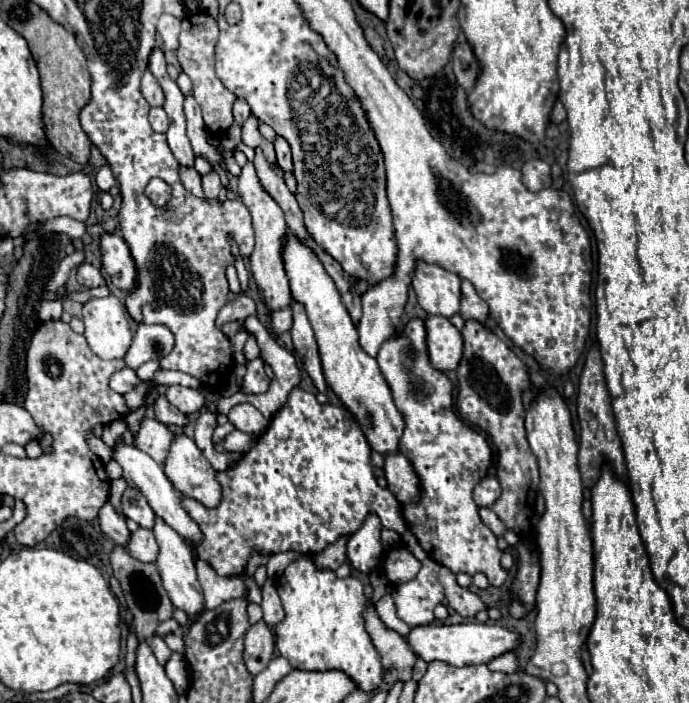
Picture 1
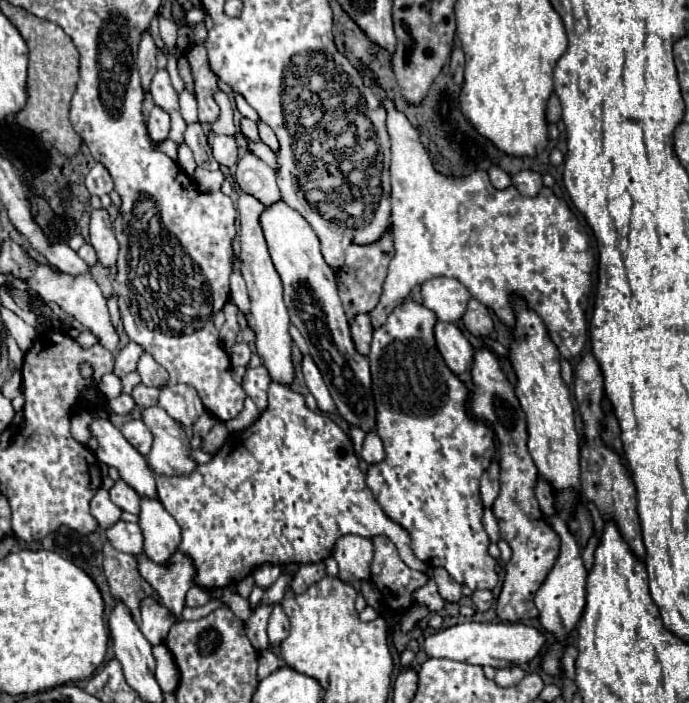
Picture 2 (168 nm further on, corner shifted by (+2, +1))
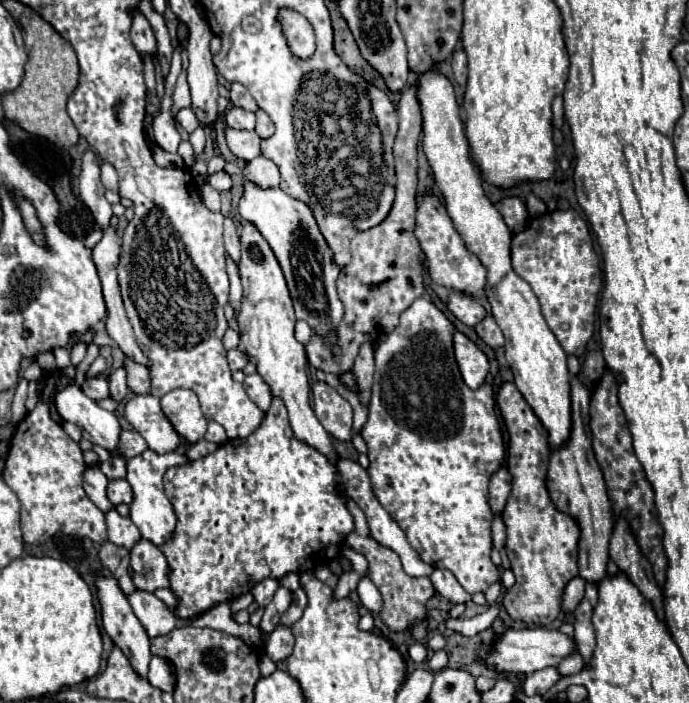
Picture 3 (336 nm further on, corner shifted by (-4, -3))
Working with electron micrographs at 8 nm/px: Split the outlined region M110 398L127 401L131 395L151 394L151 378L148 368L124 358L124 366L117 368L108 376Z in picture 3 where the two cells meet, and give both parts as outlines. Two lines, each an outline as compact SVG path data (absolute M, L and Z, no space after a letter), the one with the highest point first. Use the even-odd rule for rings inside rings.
M124 358L124 366L127 370L127 385L131 395L151 394L151 378L148 368Z
M125 366L117 368L108 376L110 398L118 401L127 401L130 396L130 389L127 385L127 370Z

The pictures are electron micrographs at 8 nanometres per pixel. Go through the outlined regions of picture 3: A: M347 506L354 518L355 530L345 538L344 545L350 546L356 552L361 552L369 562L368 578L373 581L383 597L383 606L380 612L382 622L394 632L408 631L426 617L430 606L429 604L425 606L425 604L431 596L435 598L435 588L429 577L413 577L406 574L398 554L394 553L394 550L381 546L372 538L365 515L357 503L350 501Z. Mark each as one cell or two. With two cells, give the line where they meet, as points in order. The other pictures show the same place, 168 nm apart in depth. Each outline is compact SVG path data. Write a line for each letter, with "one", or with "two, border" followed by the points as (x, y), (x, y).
A: one

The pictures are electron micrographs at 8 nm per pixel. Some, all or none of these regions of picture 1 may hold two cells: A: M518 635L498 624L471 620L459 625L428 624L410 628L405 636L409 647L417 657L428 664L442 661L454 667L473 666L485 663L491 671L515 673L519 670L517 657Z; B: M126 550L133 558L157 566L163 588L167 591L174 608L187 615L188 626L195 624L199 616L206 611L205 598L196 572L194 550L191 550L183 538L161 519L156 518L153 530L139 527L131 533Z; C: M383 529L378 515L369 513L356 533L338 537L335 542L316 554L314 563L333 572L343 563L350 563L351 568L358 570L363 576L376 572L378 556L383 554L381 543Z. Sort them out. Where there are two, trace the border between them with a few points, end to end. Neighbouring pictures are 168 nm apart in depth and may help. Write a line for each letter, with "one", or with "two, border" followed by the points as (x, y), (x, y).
A: two, border (516, 649), (498, 654), (485, 663)
B: two, border (153, 530), (152, 533), (158, 545), (158, 554), (154, 563)
C: two, border (350, 535), (346, 541), (346, 559), (348, 562)

